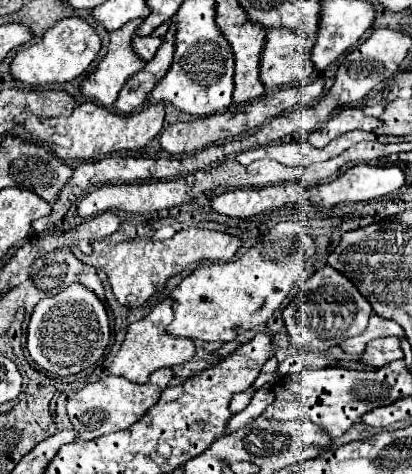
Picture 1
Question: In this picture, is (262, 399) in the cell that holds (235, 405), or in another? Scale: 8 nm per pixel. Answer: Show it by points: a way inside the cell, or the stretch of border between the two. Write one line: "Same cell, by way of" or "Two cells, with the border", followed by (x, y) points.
Two cells, with the border (234, 414), (242, 412), (242, 410), (244, 410), (244, 408), (248, 406), (250, 400), (252, 399), (252, 396), (255, 394), (255, 391)

